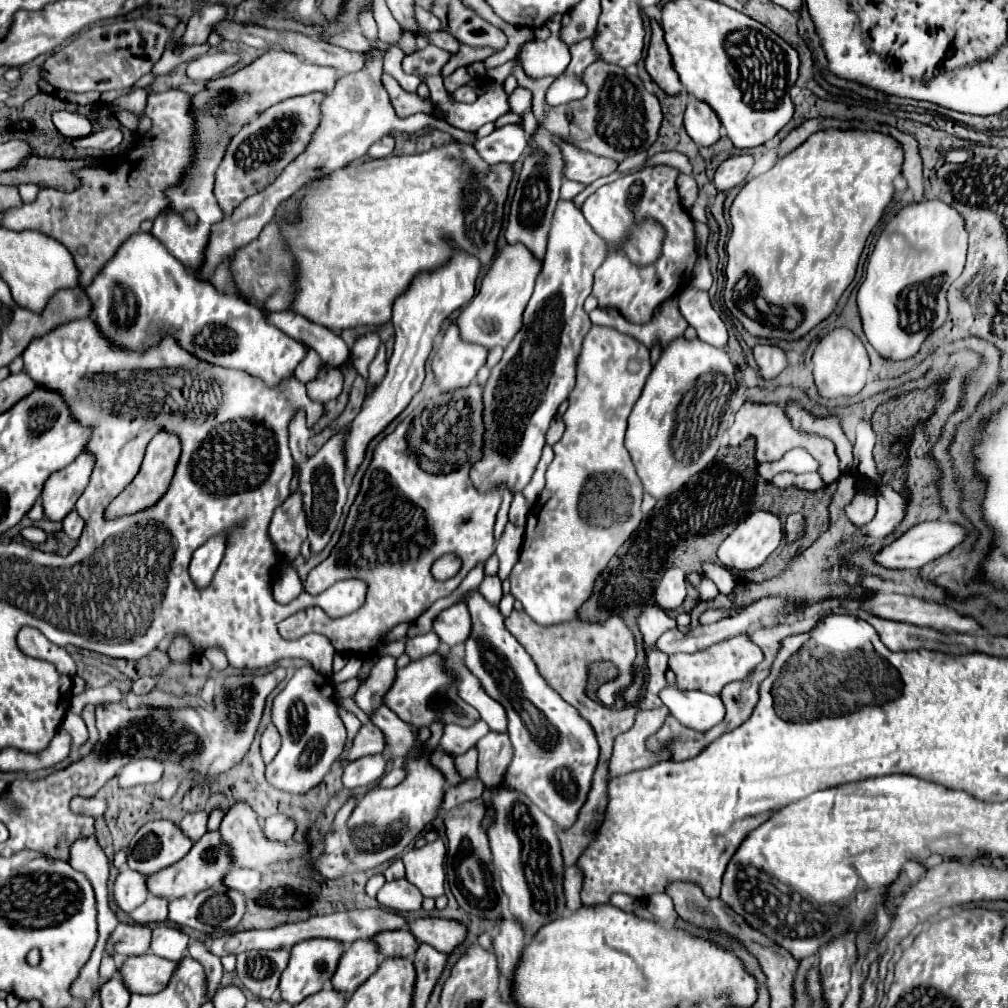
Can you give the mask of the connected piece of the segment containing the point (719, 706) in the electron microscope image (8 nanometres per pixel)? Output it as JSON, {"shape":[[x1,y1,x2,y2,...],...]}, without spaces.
{"shape":[[666,671,666,681,668,687,660,691,660,699,684,727,706,731,724,719,726,709,720,697,712,697,700,691,684,693,676,689,672,671]]}

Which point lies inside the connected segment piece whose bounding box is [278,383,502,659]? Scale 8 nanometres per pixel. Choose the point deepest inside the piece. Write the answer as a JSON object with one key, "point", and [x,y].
{"point":[405,516]}

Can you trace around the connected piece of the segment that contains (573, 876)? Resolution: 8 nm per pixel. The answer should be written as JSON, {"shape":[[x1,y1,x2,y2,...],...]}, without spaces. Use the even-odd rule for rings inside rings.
{"shape":[[576,867,564,869,564,897,566,897,566,907,570,911,576,911,582,906,581,888,582,877,580,877,580,869,576,869]]}

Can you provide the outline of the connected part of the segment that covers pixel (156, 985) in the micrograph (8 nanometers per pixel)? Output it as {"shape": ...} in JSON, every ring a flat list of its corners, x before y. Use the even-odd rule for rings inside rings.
{"shape":[[148,953,128,957,120,967,120,979,130,993,158,993,168,983,172,969,176,969,174,961,164,961]]}

